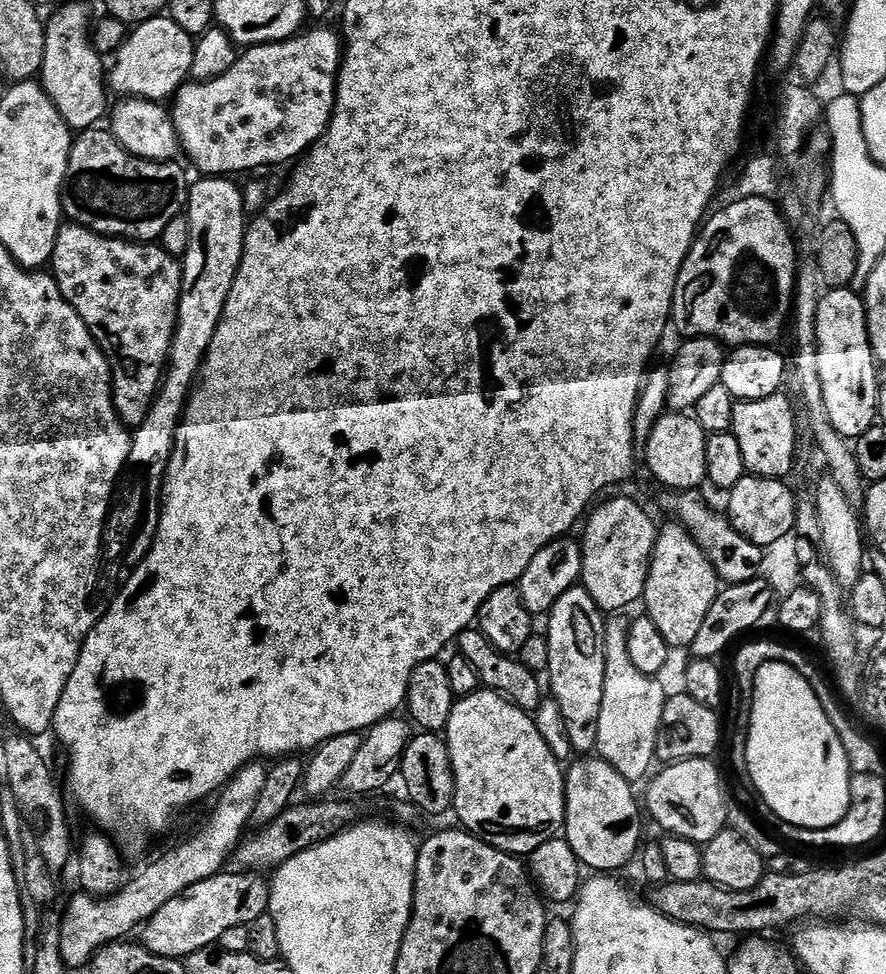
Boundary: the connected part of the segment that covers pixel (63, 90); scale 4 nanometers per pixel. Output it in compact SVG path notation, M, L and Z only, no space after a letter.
M64 4L52 16L51 20L45 27L44 40L44 58L43 66L41 68L40 85L48 97L51 98L52 104L55 105L60 112L68 127L73 131L89 131L93 129L102 116L107 115L108 101L106 102L106 70L102 68L100 61L96 60L97 55L90 52L90 42L85 38L86 34L90 32L90 24L88 28L88 8L84 4Z

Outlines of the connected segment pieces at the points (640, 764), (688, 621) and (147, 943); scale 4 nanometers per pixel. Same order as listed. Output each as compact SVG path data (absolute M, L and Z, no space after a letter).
M625 629L605 631L604 637L608 664L602 680L604 687L602 710L597 715L597 728L594 737L597 752L608 763L616 767L629 782L637 782L648 771L656 746L660 744L660 731L663 725L667 697L657 679L642 674L627 661L627 631Z
M673 522L659 529L642 600L648 603L647 615L670 646L691 646L721 584L715 566L682 525Z
M224 870L196 883L185 894L174 897L143 925L139 943L159 956L189 958L195 952L210 947L215 940L222 939L227 932L243 924L255 924L257 918L268 912L268 890L265 881L263 884L256 877L259 875L244 872L236 874Z

